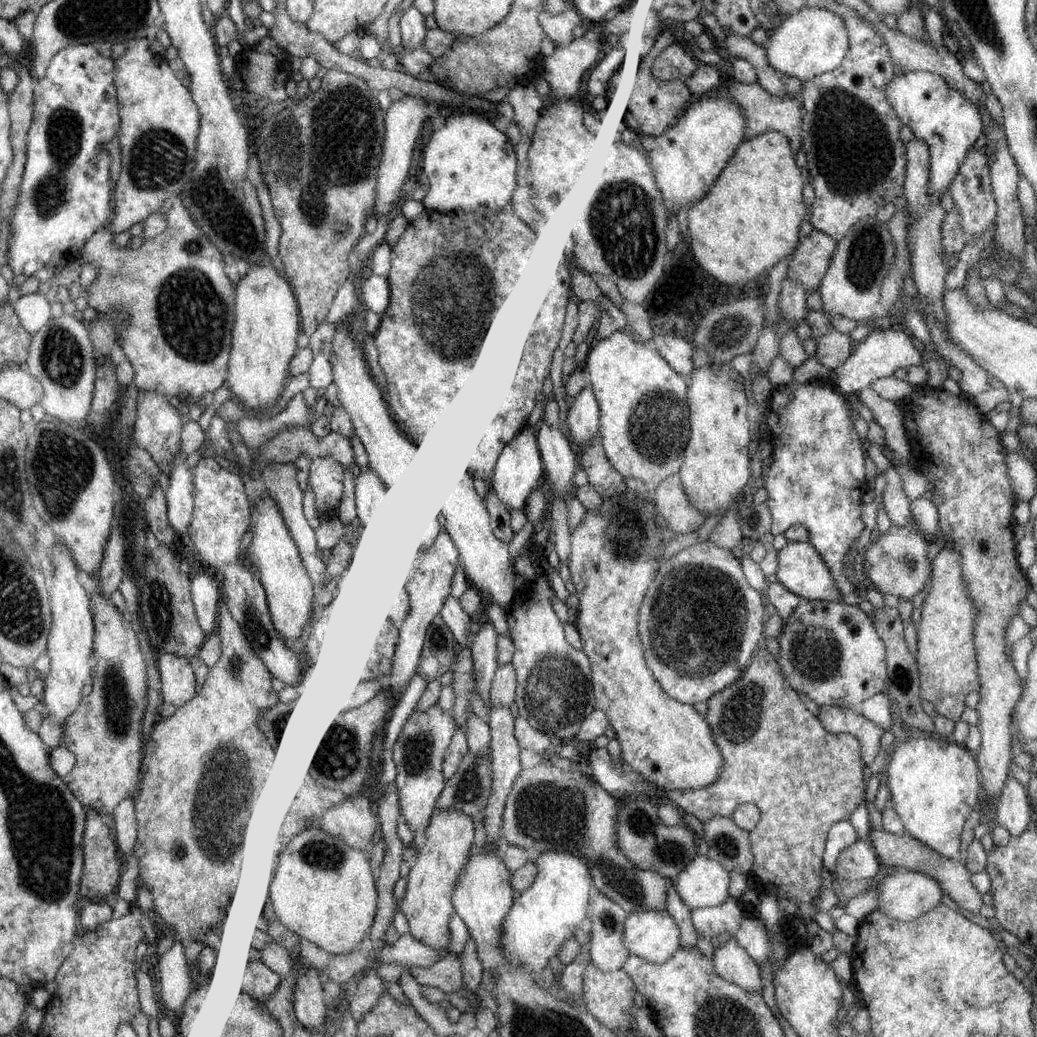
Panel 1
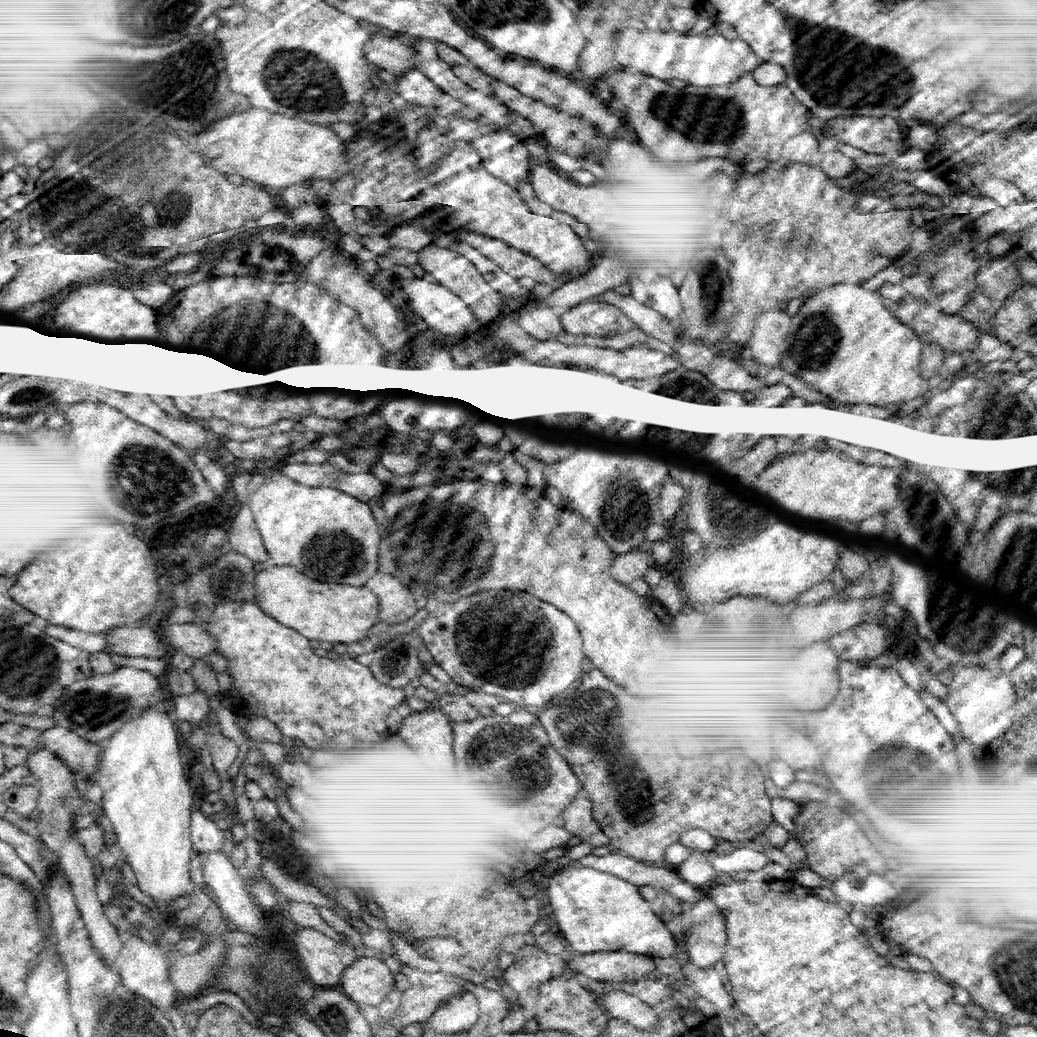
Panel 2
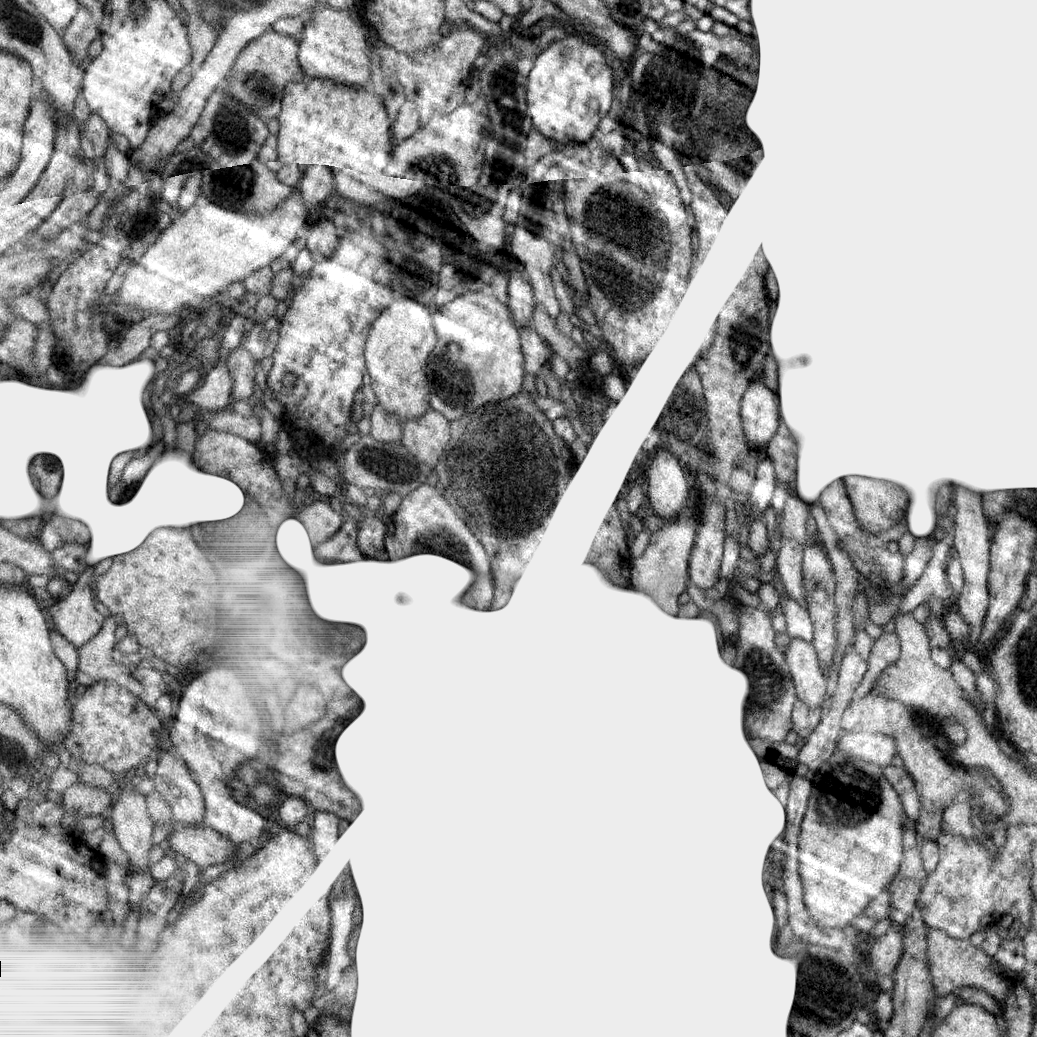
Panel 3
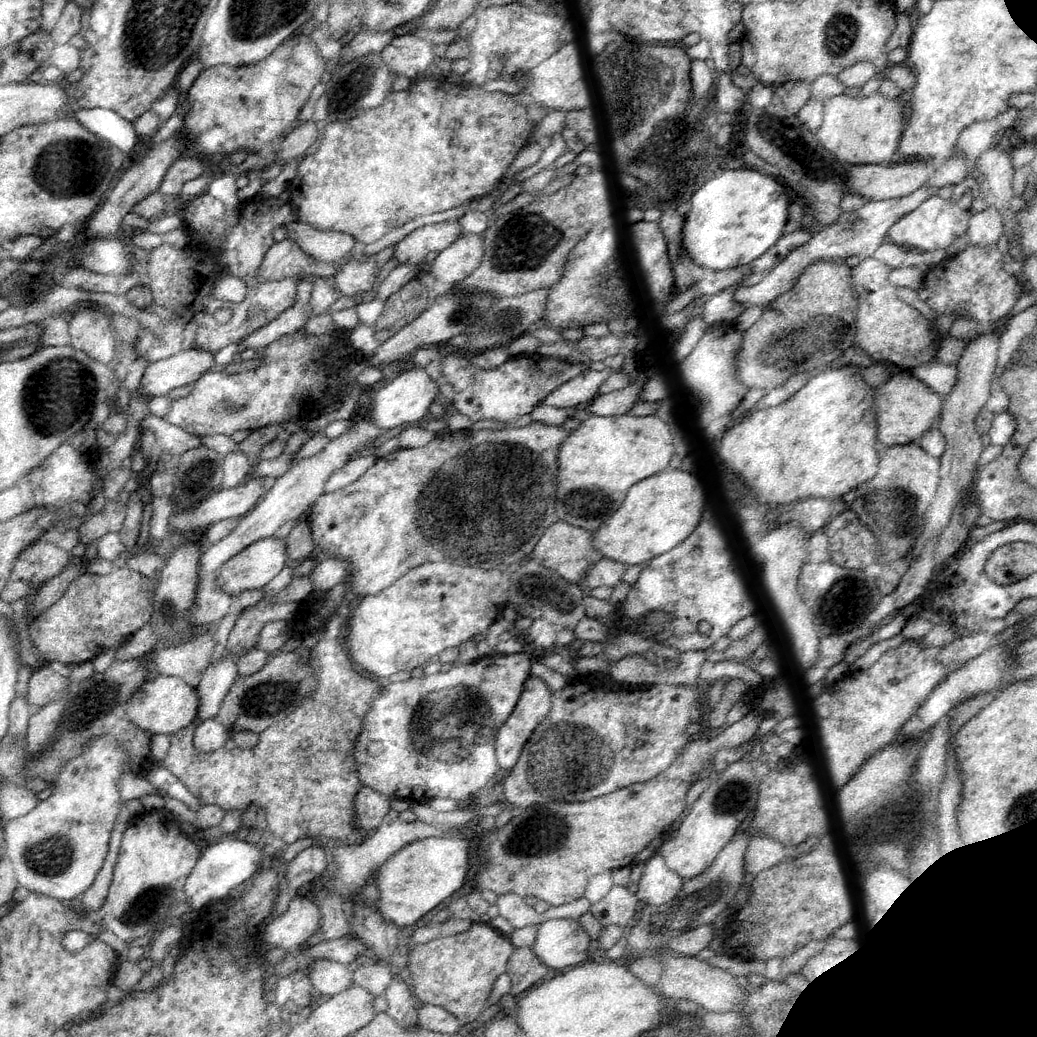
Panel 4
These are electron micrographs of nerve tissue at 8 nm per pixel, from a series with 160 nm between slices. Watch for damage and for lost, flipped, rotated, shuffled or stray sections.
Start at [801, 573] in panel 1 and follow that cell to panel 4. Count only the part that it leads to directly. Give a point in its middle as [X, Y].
[534, 700]

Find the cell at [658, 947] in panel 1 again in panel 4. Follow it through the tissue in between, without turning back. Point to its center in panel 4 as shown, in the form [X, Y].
[165, 704]

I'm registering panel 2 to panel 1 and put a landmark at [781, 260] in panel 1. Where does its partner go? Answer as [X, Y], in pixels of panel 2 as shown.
[138, 628]

